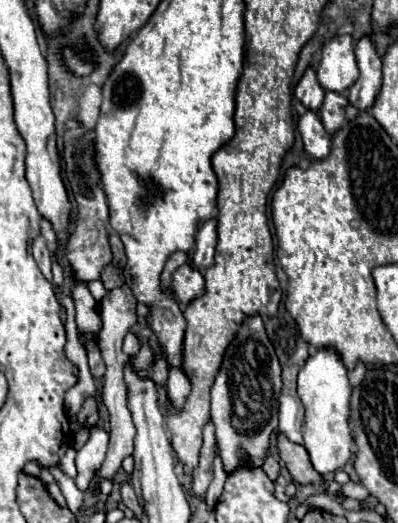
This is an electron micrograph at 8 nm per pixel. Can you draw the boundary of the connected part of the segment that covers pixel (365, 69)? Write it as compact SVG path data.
M369 34L361 36L355 44L355 58L359 64L359 80L349 88L349 102L359 110L367 110L379 88L381 88L381 56L377 54L377 46Z

